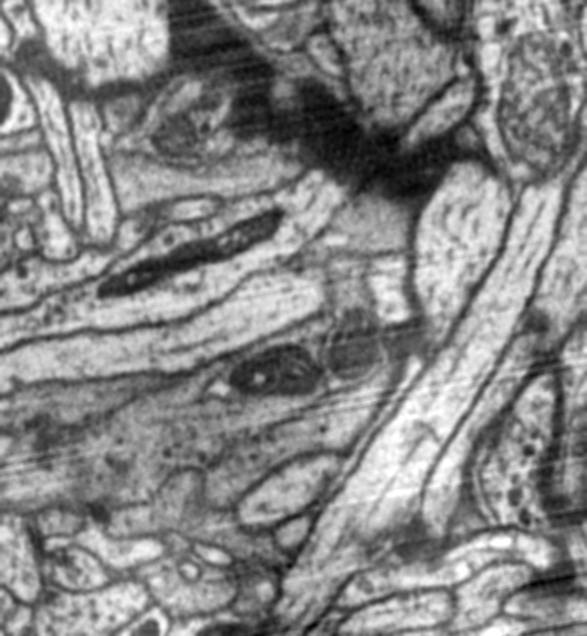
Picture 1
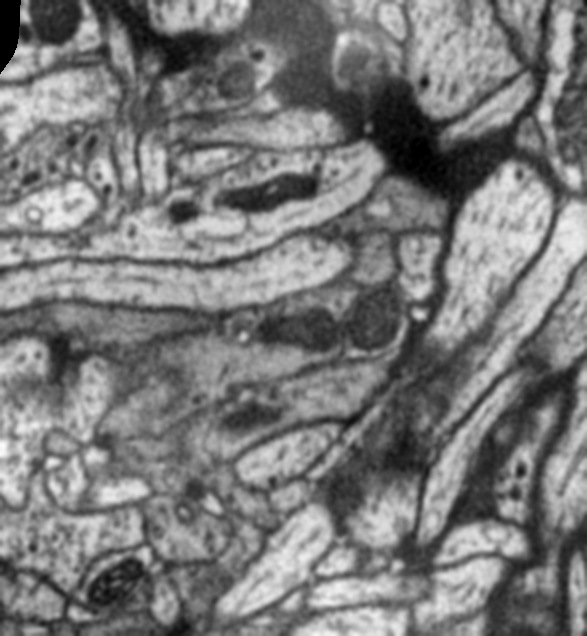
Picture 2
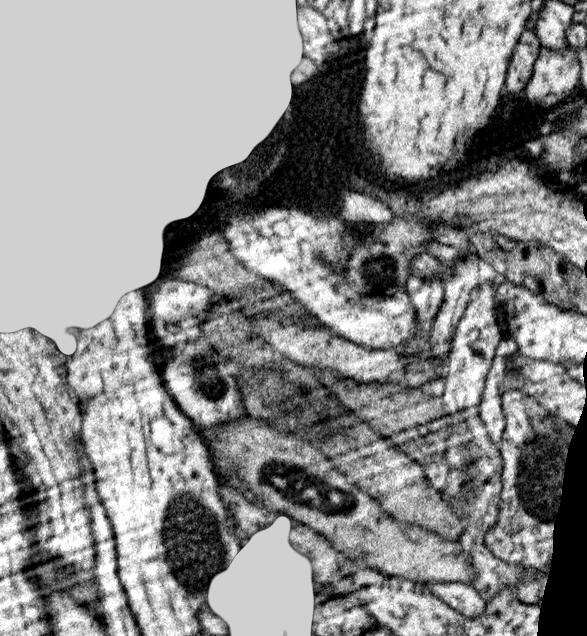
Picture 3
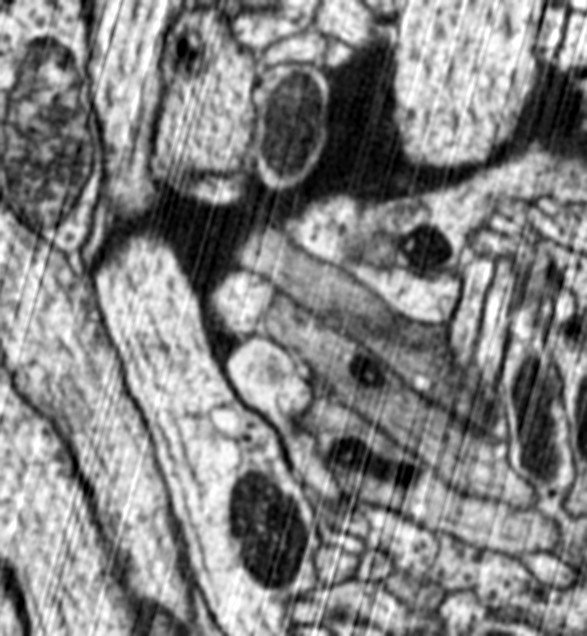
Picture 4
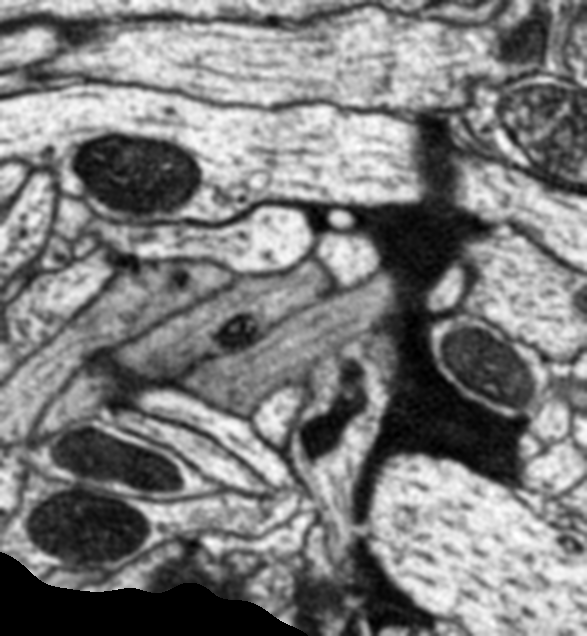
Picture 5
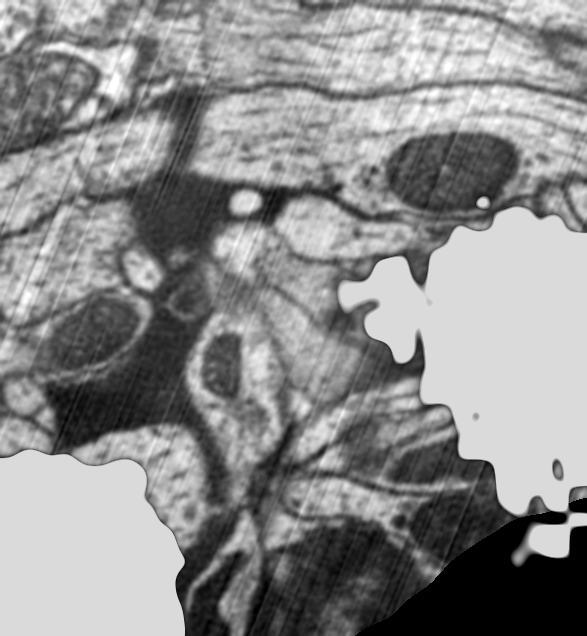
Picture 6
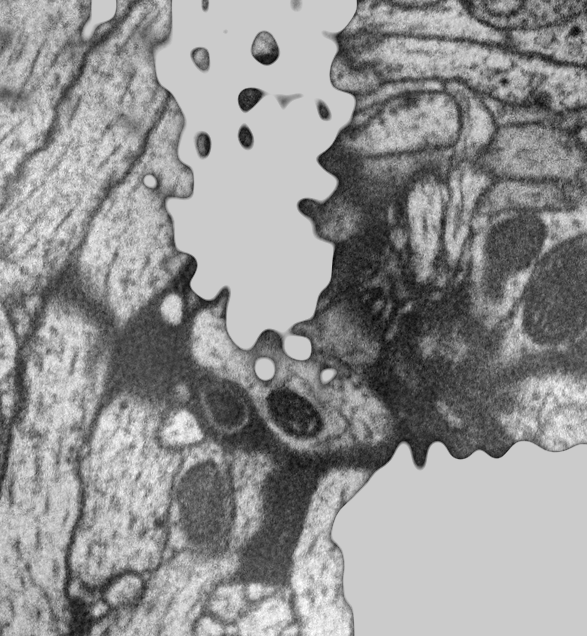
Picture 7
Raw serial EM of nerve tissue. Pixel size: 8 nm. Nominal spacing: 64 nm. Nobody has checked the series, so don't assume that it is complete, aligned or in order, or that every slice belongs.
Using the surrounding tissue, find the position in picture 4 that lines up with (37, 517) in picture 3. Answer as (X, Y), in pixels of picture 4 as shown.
(111, 518)

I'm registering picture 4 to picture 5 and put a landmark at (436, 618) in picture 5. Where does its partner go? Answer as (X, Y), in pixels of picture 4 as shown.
(537, 67)

